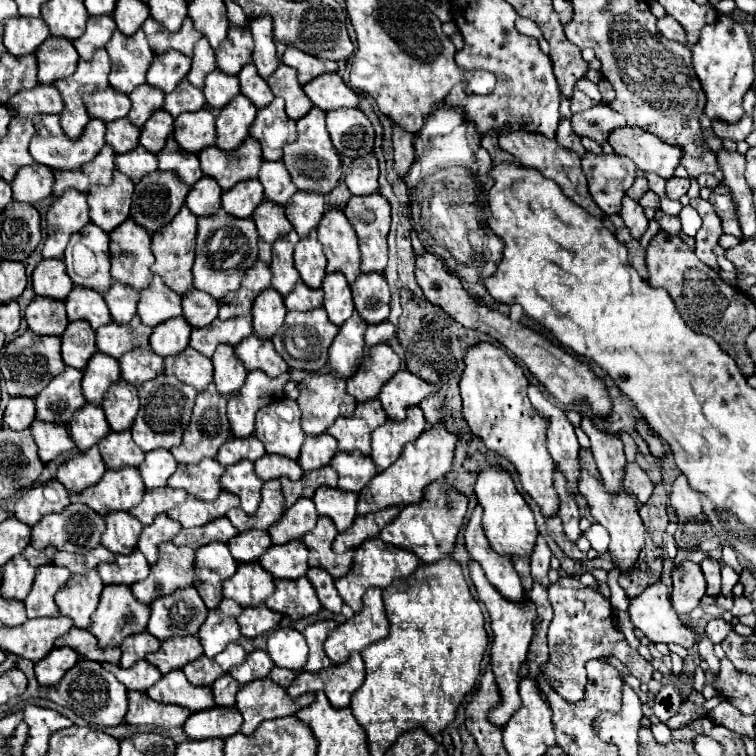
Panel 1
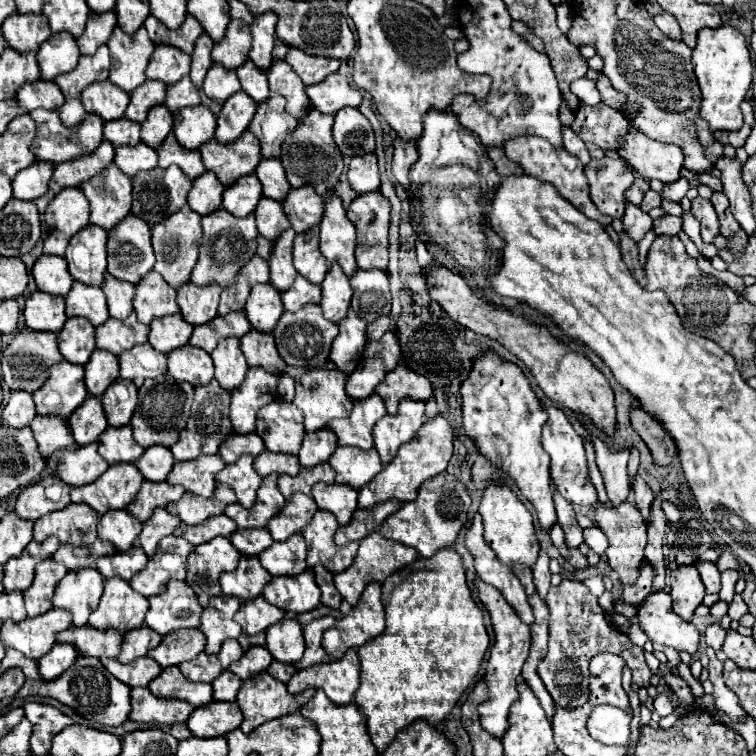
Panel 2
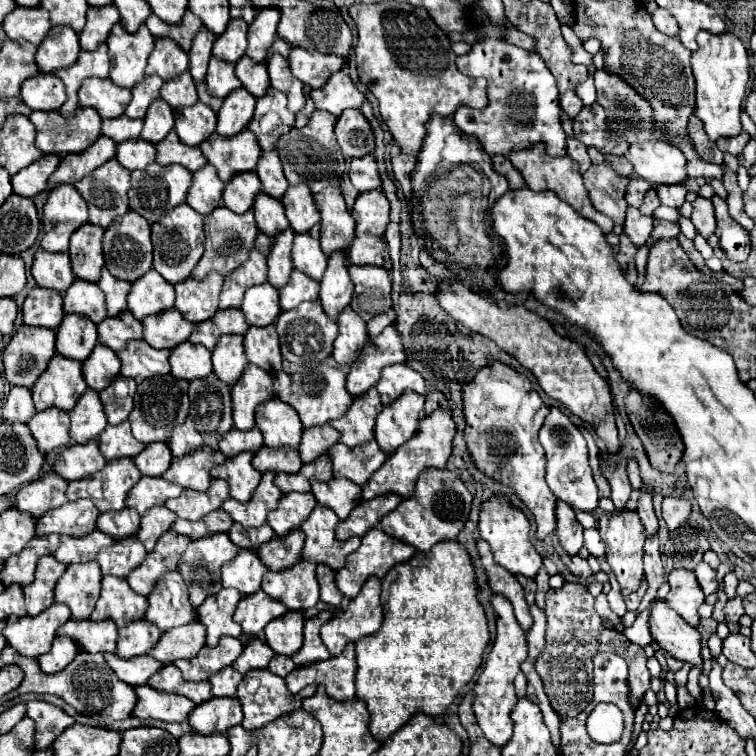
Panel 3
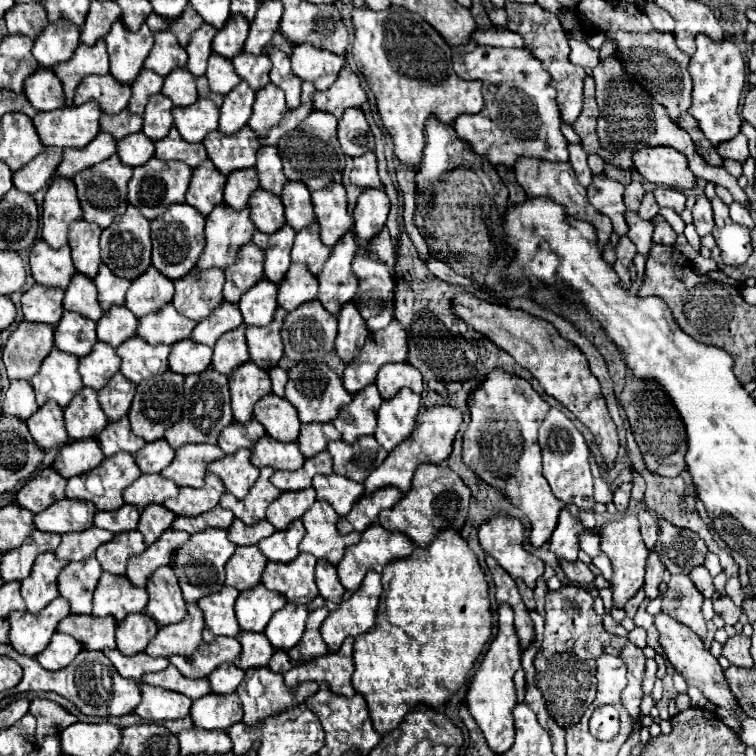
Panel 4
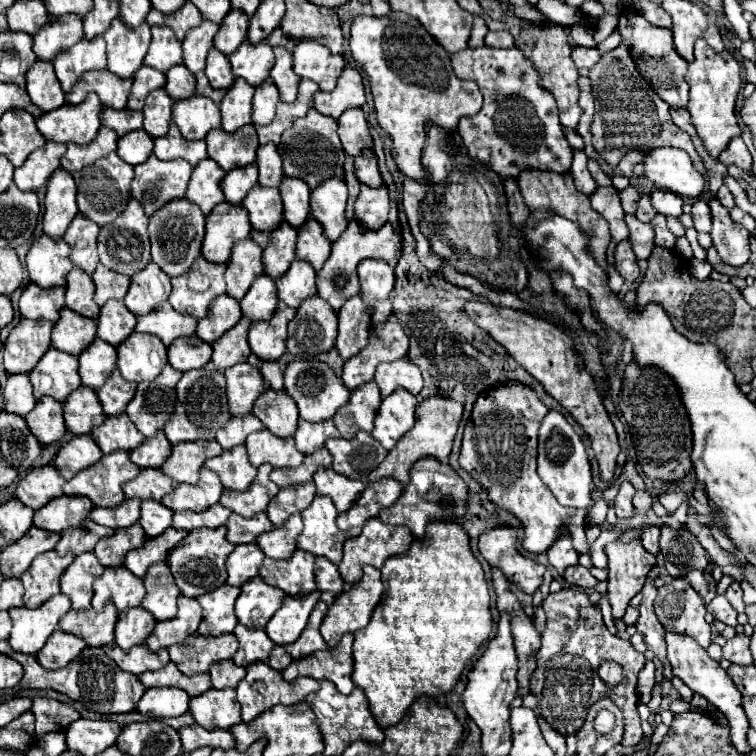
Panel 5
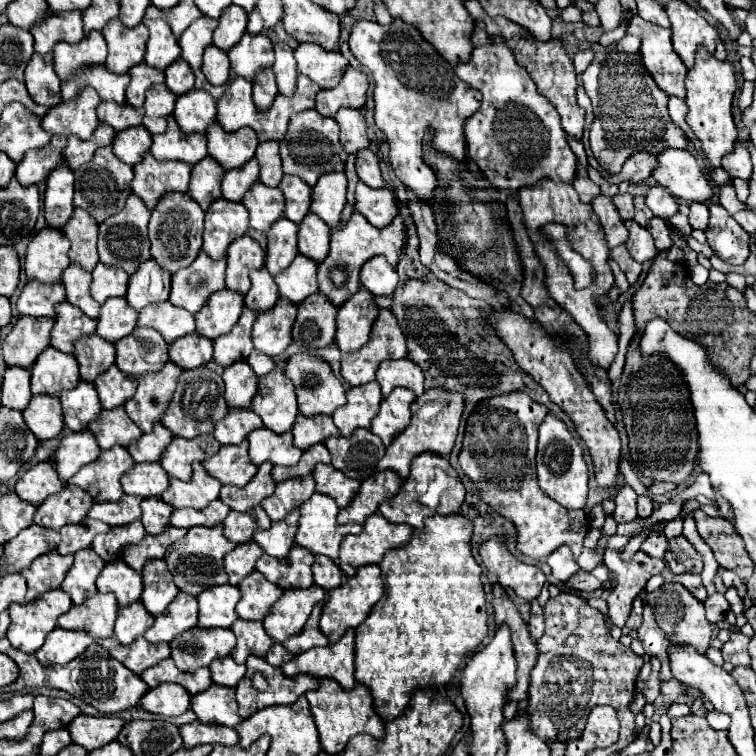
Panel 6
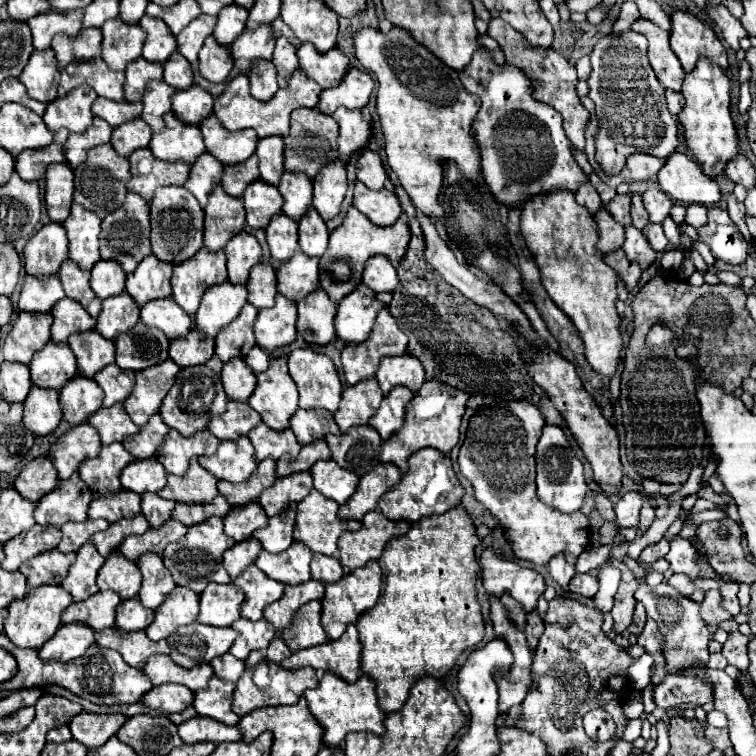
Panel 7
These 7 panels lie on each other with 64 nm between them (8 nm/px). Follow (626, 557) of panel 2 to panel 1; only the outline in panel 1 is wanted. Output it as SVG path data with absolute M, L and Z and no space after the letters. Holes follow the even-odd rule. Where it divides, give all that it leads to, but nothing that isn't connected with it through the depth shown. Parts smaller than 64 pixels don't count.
M582 450L580 454L580 460L584 464L584 472L580 476L580 492L582 496L586 498L588 506L590 506L590 514L594 516L594 520L598 524L602 524L608 534L610 534L610 546L608 546L608 552L612 556L612 562L614 566L626 574L634 568L634 564L638 562L638 554L644 546L644 524L642 524L642 518L638 514L638 502L628 496L626 492L622 492L620 496L612 496L608 492L604 492L604 484L600 484L600 474L596 470L596 464L594 464L594 458L592 458L592 452L590 450Z

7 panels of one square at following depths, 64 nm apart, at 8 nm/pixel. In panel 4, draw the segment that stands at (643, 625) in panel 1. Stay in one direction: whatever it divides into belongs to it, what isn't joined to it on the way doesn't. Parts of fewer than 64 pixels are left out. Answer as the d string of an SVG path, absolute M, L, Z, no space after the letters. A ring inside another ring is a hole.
M662 612L656 614L656 628L660 632L660 642L662 648L668 656L668 660L672 662L672 666L676 668L678 674L684 676L688 686L696 686L712 704L726 708L726 710L736 710L738 708L738 700L732 694L726 678L724 678L724 670L720 668L718 660L704 648L702 640L688 628L684 628L682 624L676 624L674 620L668 620L668 616L664 616Z

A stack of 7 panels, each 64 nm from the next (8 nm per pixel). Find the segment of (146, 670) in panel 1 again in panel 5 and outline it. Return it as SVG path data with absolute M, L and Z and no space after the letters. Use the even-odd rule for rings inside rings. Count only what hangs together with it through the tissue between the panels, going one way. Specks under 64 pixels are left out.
M108 644L104 646L104 652L108 652L108 656L120 666L124 668L126 672L130 674L142 674L146 670L160 670L164 664L170 662L168 658L168 650L158 650L158 652L152 652L148 650L148 646L144 644L138 644L138 646L132 646L130 650L122 650L120 646L116 644Z

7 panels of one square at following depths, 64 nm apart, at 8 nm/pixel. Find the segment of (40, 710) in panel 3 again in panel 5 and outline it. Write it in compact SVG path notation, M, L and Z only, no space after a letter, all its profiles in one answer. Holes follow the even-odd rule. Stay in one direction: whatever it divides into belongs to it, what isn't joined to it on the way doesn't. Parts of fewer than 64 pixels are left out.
M36 696L32 712L36 716L36 740L40 740L46 732L64 732L66 728L80 718L76 708L66 702L58 702L52 698Z

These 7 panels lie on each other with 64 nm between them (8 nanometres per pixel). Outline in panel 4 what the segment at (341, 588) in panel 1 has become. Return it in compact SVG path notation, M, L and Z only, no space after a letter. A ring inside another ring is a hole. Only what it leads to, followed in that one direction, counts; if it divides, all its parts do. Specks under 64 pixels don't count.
M374 522L374 524L370 524L370 526L364 530L364 534L360 534L360 542L358 542L358 544L346 548L342 562L336 566L338 576L340 576L340 582L342 582L342 586L344 586L346 590L354 592L354 590L360 586L360 582L364 580L364 576L366 576L368 570L382 572L382 568L384 568L390 560L410 556L412 550L414 550L414 544L412 544L412 540L408 540L408 536L404 536L402 532L388 532L388 530L380 528L378 522Z

